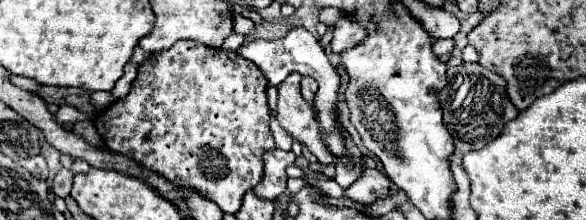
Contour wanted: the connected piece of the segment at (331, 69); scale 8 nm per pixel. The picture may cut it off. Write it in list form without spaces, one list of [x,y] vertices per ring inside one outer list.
[[[295,26],[287,32],[287,36],[283,36],[281,40],[275,40],[275,42],[265,42],[262,39],[256,39],[248,44],[243,43],[243,46],[237,50],[243,58],[251,60],[257,64],[257,68],[265,74],[265,78],[269,80],[271,86],[277,86],[281,84],[291,72],[299,72],[301,76],[309,76],[309,78],[315,78],[319,82],[319,90],[317,90],[317,96],[315,96],[315,106],[317,106],[317,120],[319,120],[319,126],[321,126],[321,138],[325,142],[325,146],[331,150],[331,154],[345,154],[345,148],[343,148],[343,134],[337,132],[337,128],[333,126],[335,124],[335,118],[337,118],[337,90],[339,90],[339,76],[337,76],[337,70],[335,66],[327,60],[317,36],[313,36],[307,28],[303,26]]]

